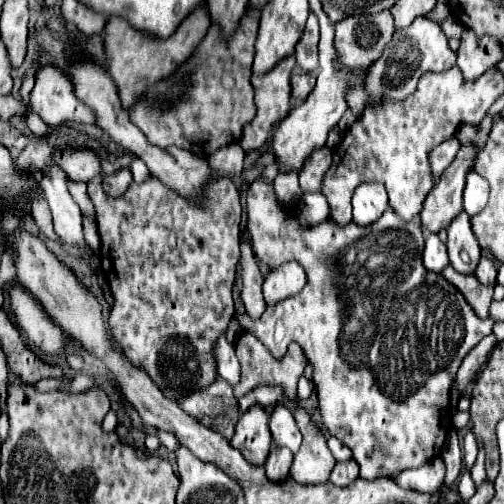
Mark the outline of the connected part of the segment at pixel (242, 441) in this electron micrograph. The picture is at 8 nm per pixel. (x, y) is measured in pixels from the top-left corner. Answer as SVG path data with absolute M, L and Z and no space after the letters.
M254 404L240 416L232 446L238 448L250 464L264 464L272 446L272 434L268 428L268 414L260 404Z

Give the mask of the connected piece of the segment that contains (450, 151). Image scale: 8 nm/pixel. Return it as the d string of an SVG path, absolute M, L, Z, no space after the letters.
M452 136L452 138L444 140L440 146L436 146L436 150L430 152L430 166L432 166L432 172L436 178L452 164L458 150L460 150L460 142L456 136Z

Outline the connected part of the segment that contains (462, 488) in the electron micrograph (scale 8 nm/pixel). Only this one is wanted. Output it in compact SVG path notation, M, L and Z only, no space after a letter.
M468 472L462 474L462 478L460 478L460 482L458 482L458 492L460 492L460 496L462 496L464 500L468 500L468 498L476 492L476 486L474 486L474 482L472 482L472 478L470 478Z

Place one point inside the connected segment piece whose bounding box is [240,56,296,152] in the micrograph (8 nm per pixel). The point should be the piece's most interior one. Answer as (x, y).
(272, 89)

